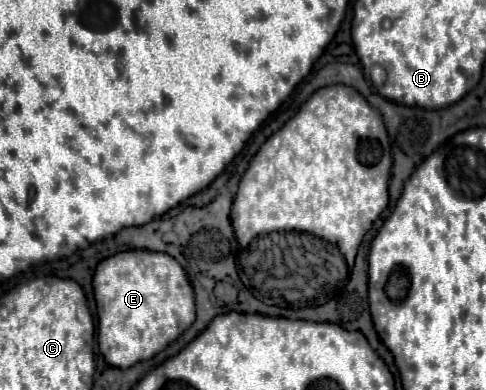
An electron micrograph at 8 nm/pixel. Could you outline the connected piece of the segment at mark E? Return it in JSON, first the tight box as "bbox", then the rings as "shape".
{"bbox":[94,249,194,367],"shape":[[[148,249],[122,251],[106,257],[94,271],[94,299],[98,303],[98,347],[104,359],[114,367],[130,367],[136,361],[144,361],[162,351],[170,341],[182,335],[194,323],[194,293],[180,263],[168,253],[156,253]]]}

